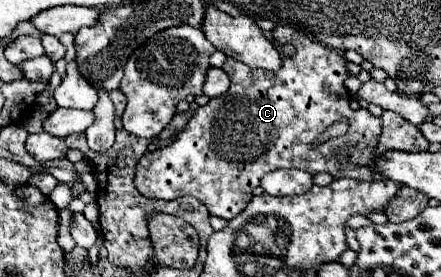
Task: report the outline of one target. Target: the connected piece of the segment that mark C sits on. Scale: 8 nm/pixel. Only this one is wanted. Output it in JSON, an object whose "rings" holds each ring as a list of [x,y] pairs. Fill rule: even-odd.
{"rings":[[[279,24],[273,30],[273,44],[283,58],[283,68],[279,68],[277,72],[251,68],[227,56],[223,64],[223,70],[231,80],[227,94],[221,94],[219,98],[211,98],[209,104],[199,106],[197,112],[191,116],[191,120],[187,122],[187,126],[177,134],[177,138],[169,146],[165,146],[163,150],[159,148],[147,152],[145,156],[139,158],[135,166],[135,188],[139,190],[139,194],[157,200],[175,200],[179,196],[189,194],[195,196],[199,202],[203,202],[213,216],[231,220],[249,204],[251,190],[257,188],[261,178],[271,170],[299,168],[309,174],[329,172],[333,178],[353,178],[353,180],[367,180],[367,182],[373,180],[375,172],[373,168],[369,168],[369,162],[379,142],[381,120],[369,114],[369,110],[351,110],[349,106],[351,96],[343,84],[343,80],[349,78],[349,72],[345,68],[347,60],[339,52],[309,40],[305,34],[285,24]],[[283,44],[291,44],[295,48],[295,54],[287,56],[281,48]],[[341,118],[349,120],[349,130],[339,138],[331,138],[311,148],[311,142],[327,126],[331,126]]]}

